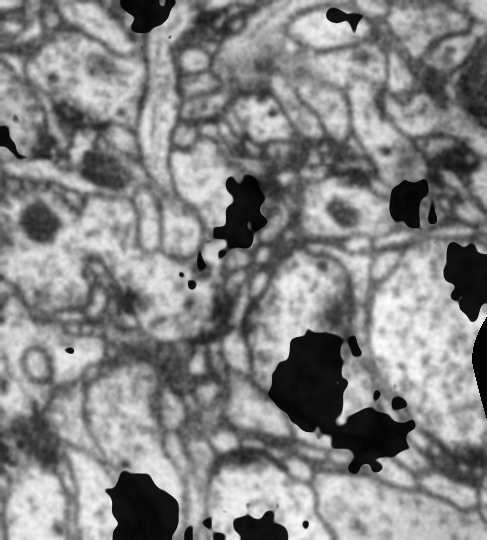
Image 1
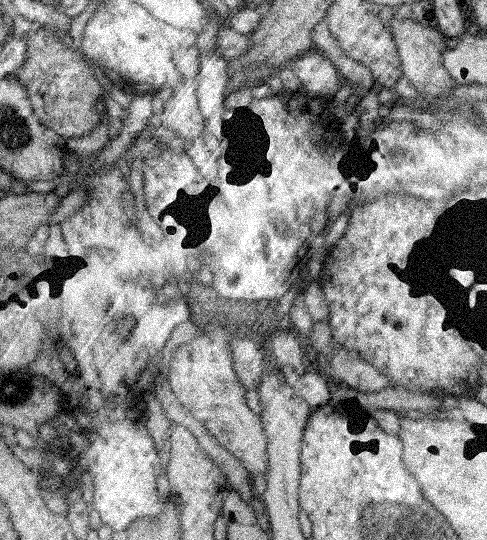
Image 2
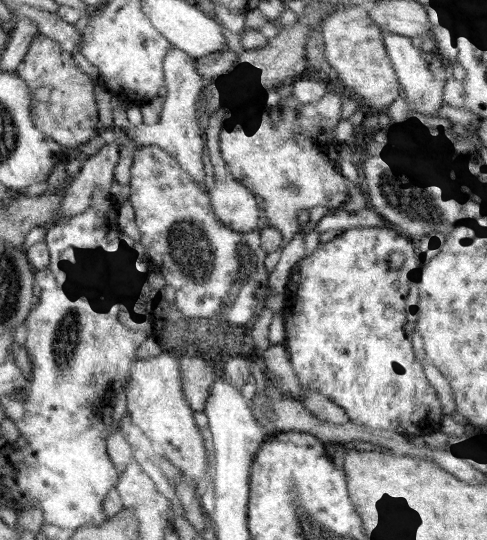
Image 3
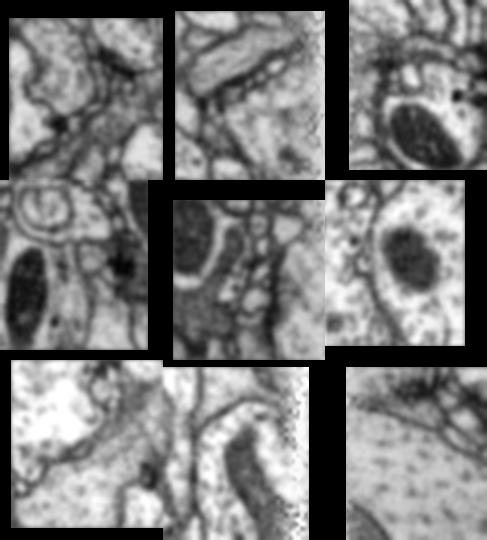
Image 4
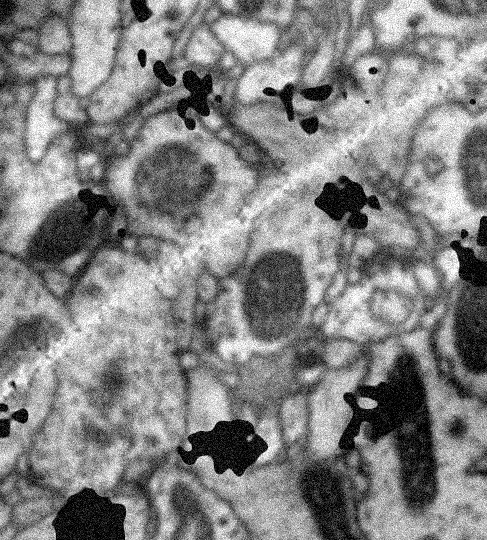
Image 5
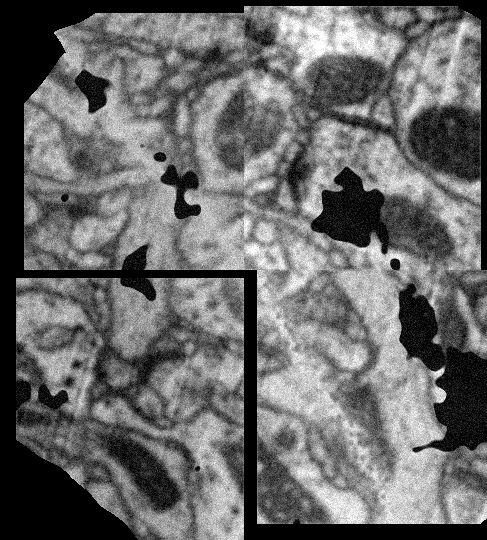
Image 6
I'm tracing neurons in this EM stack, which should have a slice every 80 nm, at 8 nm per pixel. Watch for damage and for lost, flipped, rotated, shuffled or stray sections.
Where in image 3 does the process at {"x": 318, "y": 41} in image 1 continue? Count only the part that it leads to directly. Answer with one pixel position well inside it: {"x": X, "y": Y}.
{"x": 406, "y": 16}

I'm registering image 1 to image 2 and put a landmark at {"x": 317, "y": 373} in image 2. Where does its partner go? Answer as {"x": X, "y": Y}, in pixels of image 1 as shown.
{"x": 228, "y": 420}

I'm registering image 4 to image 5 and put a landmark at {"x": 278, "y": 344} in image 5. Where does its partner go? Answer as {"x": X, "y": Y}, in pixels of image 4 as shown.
{"x": 183, "y": 280}

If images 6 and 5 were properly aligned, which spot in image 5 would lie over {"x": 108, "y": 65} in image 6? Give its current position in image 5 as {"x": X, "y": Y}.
{"x": 225, "y": 23}

